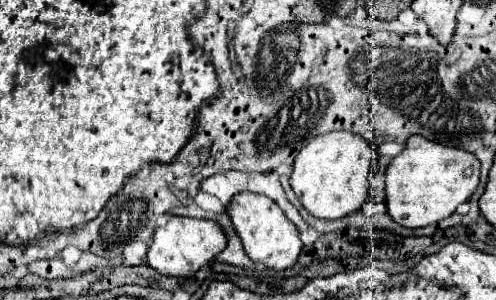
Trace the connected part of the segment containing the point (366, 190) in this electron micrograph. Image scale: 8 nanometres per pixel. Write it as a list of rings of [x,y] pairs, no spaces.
[[[332,131],[314,137],[296,157],[290,185],[302,205],[320,219],[340,219],[358,211],[370,195],[370,177],[376,173],[376,147],[362,135],[350,131]]]

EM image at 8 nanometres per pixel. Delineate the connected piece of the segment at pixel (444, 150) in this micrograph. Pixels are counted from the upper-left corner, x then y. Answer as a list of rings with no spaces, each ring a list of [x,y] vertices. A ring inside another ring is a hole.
[[[412,135],[406,143],[406,149],[392,159],[388,171],[386,171],[386,205],[390,217],[404,227],[426,227],[434,221],[446,219],[456,211],[456,207],[470,199],[470,195],[478,187],[478,175],[480,175],[480,161],[474,153],[462,151],[456,147],[446,147],[442,143],[436,143],[432,139],[426,139],[424,135]]]

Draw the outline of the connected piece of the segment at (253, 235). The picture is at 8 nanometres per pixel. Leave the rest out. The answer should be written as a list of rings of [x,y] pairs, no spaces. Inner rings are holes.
[[[244,191],[232,199],[228,215],[244,243],[246,253],[252,257],[254,263],[264,263],[266,267],[274,267],[274,269],[288,269],[298,261],[298,257],[304,249],[304,245],[300,241],[300,233],[296,231],[294,223],[284,215],[284,211],[270,197]]]

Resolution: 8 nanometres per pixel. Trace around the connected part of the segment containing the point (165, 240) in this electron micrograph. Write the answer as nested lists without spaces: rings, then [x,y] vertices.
[[[172,215],[166,225],[156,227],[156,231],[154,231],[152,245],[148,247],[148,265],[154,267],[162,275],[190,277],[202,265],[212,261],[226,247],[226,243],[228,243],[226,233],[222,231],[218,221]]]

